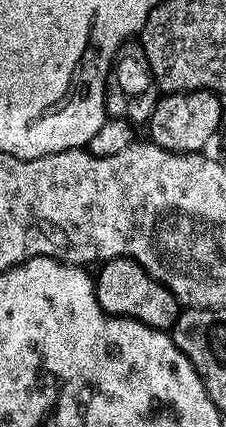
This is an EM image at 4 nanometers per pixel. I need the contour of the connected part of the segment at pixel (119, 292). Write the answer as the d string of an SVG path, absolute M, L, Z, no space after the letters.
M109 259L103 264L100 276L95 276L96 296L108 315L136 319L148 327L170 329L180 316L182 304L172 293L171 286L159 283L153 272L147 271L133 259Z

